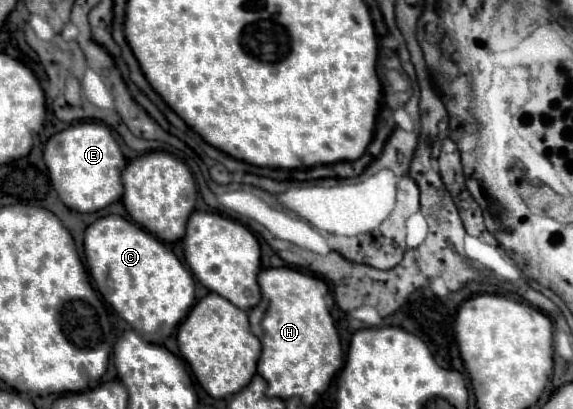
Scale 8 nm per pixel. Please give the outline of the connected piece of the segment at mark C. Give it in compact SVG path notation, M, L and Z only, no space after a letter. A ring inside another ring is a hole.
M121 215L101 217L87 227L85 257L91 279L95 281L103 299L111 303L113 309L119 313L119 317L123 317L135 331L141 331L145 337L153 341L165 341L171 333L175 333L175 329L181 325L181 321L187 317L189 309L195 303L193 275L183 267L177 255L169 247L165 247L159 239L141 229L137 223L131 223Z

